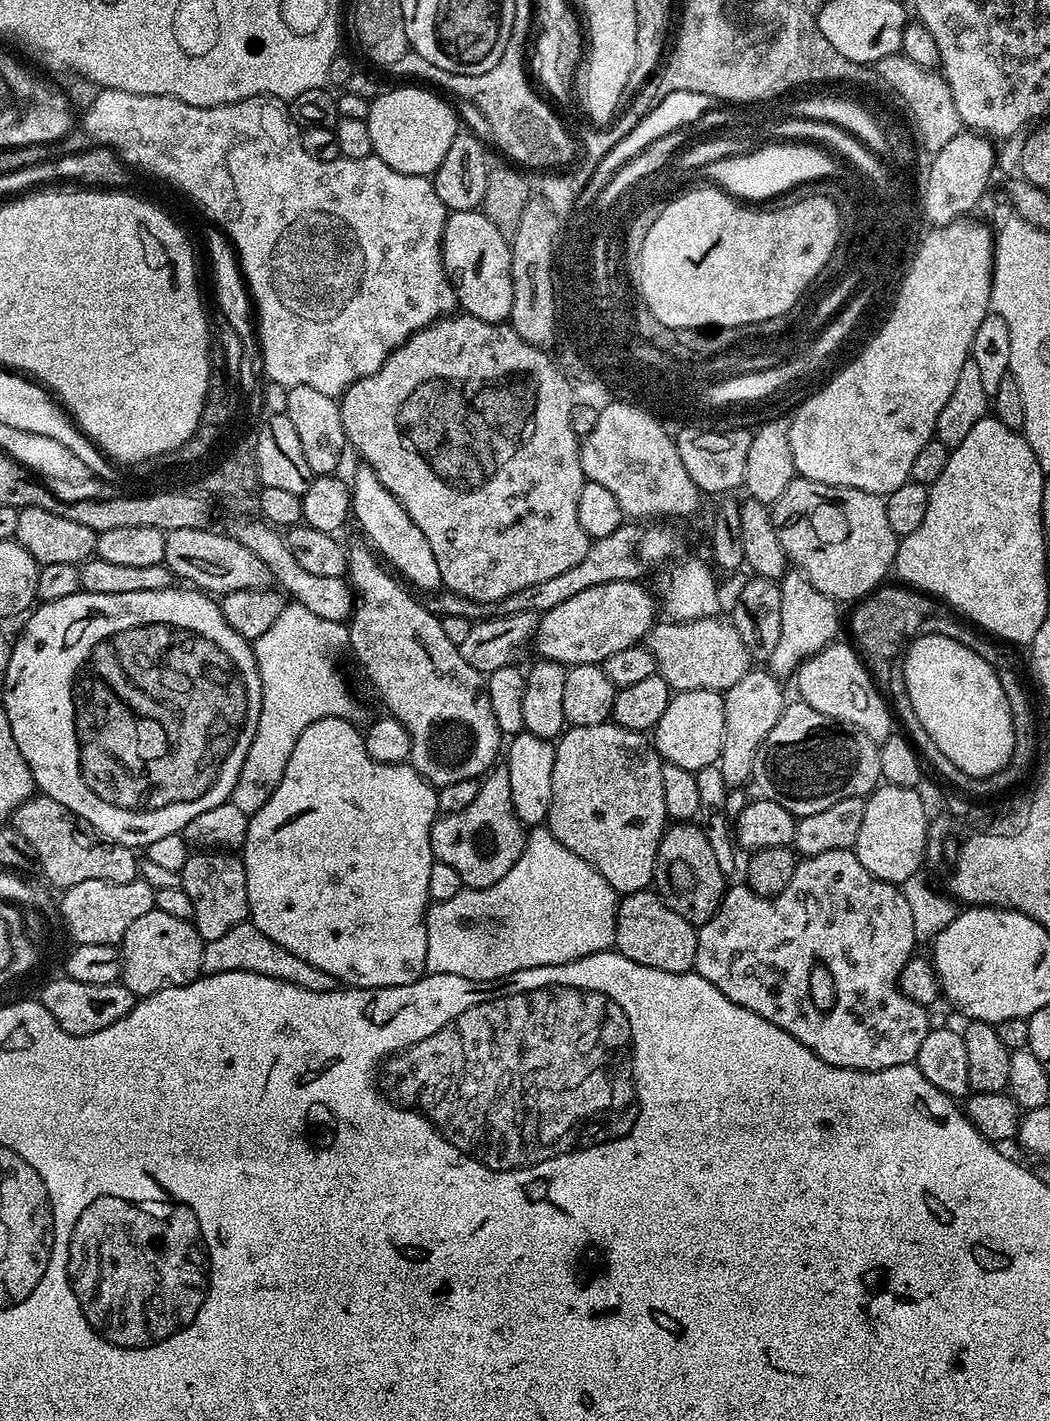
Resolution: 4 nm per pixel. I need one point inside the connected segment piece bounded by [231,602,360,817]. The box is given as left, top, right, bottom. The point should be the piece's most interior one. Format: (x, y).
(300, 684)

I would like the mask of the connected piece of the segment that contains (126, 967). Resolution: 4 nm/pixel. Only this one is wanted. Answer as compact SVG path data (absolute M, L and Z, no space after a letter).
M153 908L142 914L130 930L126 930L120 949L120 980L138 998L154 994L163 988L177 988L200 979L204 972L202 950L205 940L201 938L191 920L173 918Z

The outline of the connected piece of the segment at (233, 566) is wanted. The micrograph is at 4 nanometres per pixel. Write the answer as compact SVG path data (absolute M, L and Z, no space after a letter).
M211 527L187 528L167 533L163 564L172 571L177 581L187 582L191 587L209 594L266 588L273 583L266 562L262 562L258 554L246 550L246 546L242 546L235 535L223 536L220 530L214 530L208 536L211 530Z

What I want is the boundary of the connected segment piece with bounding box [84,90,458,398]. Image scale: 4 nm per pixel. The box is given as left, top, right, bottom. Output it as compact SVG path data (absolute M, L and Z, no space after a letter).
M100 90L97 93L84 112L84 132L92 139L89 141L111 148L123 163L125 160L128 164L137 164L138 167L161 176L168 184L179 180L183 184L180 192L185 197L197 200L208 211L211 223L228 237L232 247L236 249L240 271L244 273L248 291L254 301L254 312L258 317L262 372L269 381L281 383L288 389L294 386L314 386L314 390L322 390L322 394L339 398L356 380L377 372L388 355L399 344L405 344L409 336L422 330L424 325L433 320L457 311L456 291L448 281L440 253L449 210L442 198L438 198L429 177L402 174L386 166L386 162L382 162L374 154L357 160L341 158L334 162L318 162L310 158L310 154L302 150L300 125L293 122L287 103L276 96L251 96L233 104L195 108L172 96L139 96L111 90Z

